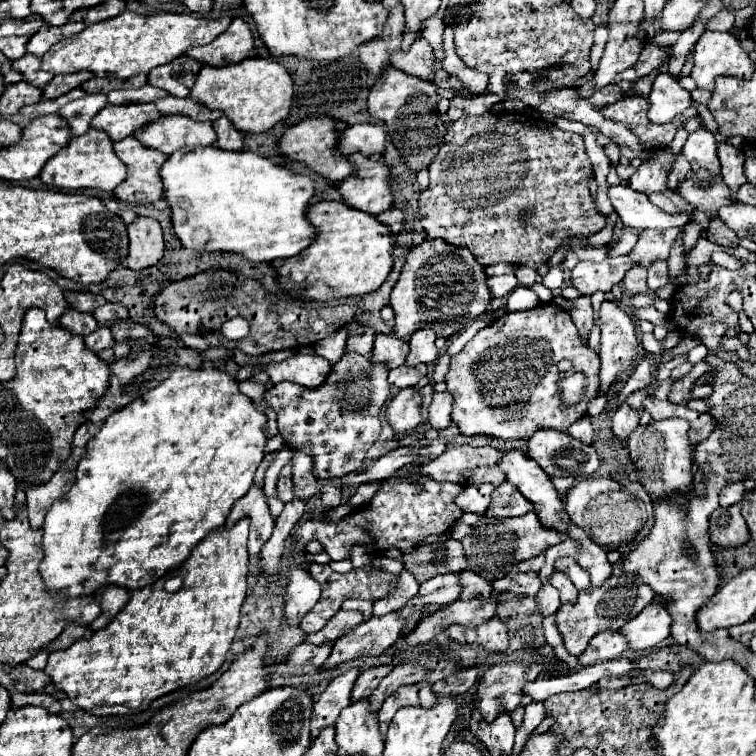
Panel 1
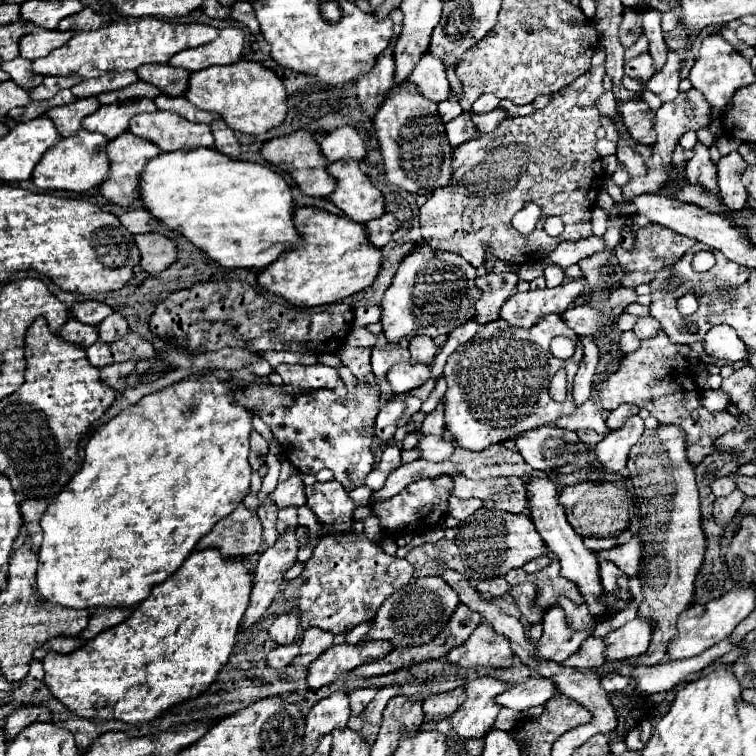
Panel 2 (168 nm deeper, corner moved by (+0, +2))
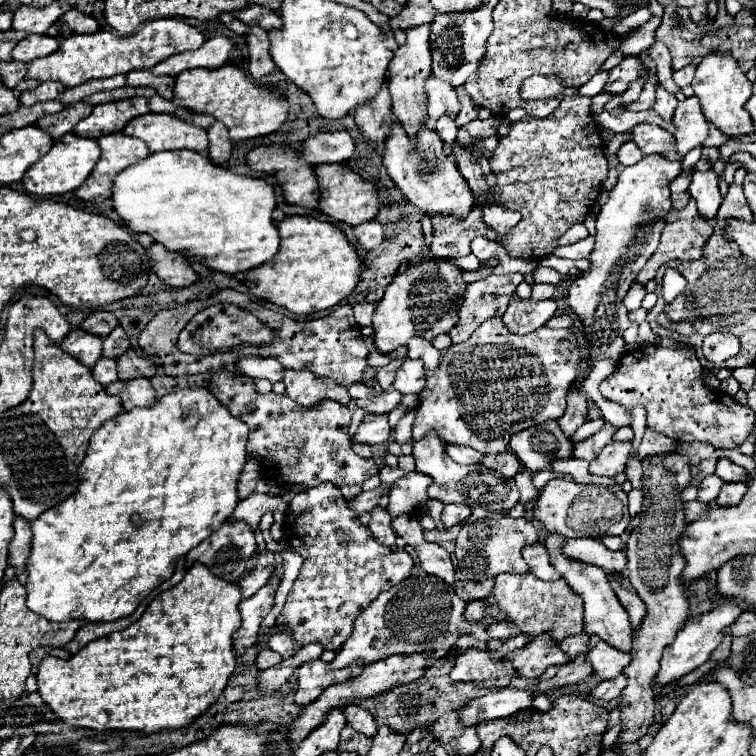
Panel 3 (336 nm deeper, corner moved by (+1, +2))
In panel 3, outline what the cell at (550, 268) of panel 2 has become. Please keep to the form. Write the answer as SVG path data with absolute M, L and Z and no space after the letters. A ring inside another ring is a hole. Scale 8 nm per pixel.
M534 284L532 286L532 300L544 300L544 298L552 298L556 292L556 284Z

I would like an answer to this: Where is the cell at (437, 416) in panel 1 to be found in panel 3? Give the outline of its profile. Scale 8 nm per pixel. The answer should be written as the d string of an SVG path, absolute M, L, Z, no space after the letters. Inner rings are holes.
M426 432L426 436L418 442L414 442L414 458L416 458L416 470L422 474L428 474L434 482L428 488L428 496L434 500L440 500L444 504L468 504L468 506L482 506L482 504L492 504L500 502L506 506L506 510L514 508L518 504L518 488L514 484L514 478L504 478L498 472L492 472L480 464L472 466L460 466L454 460L448 458L444 452L442 440L436 436L436 432Z

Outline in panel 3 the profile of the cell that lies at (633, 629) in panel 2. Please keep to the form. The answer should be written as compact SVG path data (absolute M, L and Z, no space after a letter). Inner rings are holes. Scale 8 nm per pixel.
M600 640L588 652L588 662L592 664L594 674L598 674L600 680L610 680L618 676L624 670L624 666L630 664L630 660L632 660L632 652L620 652L604 640Z

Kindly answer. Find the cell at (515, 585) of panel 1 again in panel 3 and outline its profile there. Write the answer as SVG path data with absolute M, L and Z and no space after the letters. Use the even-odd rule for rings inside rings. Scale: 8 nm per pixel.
M488 578L484 582L466 582L464 584L464 590L470 594L470 598L474 600L480 600L480 598L486 598L494 588L494 580Z

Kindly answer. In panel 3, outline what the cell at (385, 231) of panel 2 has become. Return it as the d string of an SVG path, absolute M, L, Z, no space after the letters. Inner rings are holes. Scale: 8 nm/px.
M378 220L364 222L364 224L360 224L360 226L354 228L354 234L356 234L358 242L360 242L366 250L372 250L372 248L380 246L382 240L384 240L384 226L382 226Z

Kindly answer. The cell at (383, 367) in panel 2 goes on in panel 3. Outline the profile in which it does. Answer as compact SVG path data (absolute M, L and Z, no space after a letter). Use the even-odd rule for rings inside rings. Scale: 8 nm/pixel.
M392 358L386 366L382 368L376 368L376 382L388 390L392 386L392 378L394 378L394 372L396 368L400 368L400 364L404 364L404 358Z

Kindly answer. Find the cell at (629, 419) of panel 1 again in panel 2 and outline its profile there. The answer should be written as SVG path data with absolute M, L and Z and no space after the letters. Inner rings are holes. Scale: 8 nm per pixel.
M631 416L623 428L613 430L595 446L597 462L611 472L621 472L627 466L627 454L631 446L637 444L643 430L645 430L643 420L639 416Z

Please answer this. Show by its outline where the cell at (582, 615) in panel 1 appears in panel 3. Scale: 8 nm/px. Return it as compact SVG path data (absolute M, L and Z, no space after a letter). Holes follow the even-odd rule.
M544 632L544 636L536 636L536 640L522 650L510 652L508 658L524 678L538 678L548 666L568 662L568 654L560 652L558 644L552 644L552 636L548 632Z

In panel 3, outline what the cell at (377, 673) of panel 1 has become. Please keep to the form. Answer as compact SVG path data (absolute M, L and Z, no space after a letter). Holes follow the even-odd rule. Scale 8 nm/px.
M348 704L348 706L344 706L344 714L346 714L348 724L354 730L358 730L358 732L362 732L366 736L374 736L376 734L378 726L374 722L374 716L368 710L364 710L360 704Z

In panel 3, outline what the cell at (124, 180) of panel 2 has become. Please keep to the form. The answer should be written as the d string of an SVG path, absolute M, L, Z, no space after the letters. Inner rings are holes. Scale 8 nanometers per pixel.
M124 132L102 136L98 138L98 144L102 148L102 156L94 168L92 178L84 182L82 188L76 190L76 196L82 200L90 200L96 204L102 204L110 200L112 196L112 184L114 178L126 170L130 164L136 164L150 156L150 150L146 144L138 138L126 136Z

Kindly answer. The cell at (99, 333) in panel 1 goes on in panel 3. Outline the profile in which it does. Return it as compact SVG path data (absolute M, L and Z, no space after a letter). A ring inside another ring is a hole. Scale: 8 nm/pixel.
M102 356L102 358L94 364L92 374L94 374L94 378L96 378L102 386L106 386L106 384L110 384L110 382L114 382L114 380L118 378L118 376L116 376L116 362L114 362L112 358Z

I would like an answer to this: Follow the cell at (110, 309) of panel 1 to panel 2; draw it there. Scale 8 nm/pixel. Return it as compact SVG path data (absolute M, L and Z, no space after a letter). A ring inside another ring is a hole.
M113 312L111 316L107 316L107 318L97 326L97 330L99 330L99 340L105 342L105 344L115 342L117 338L121 338L121 336L125 336L125 334L129 332L127 320L125 320L119 312Z

